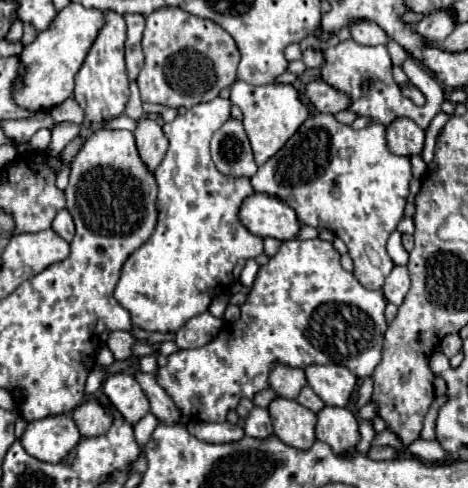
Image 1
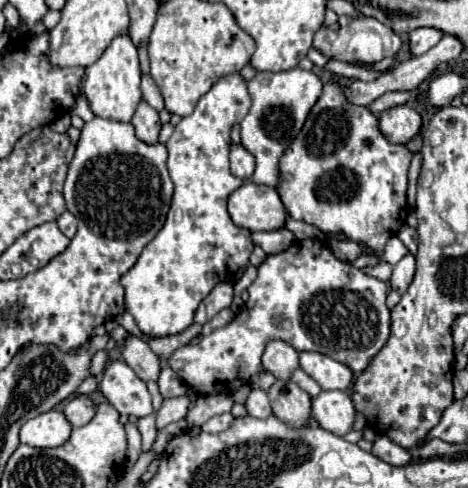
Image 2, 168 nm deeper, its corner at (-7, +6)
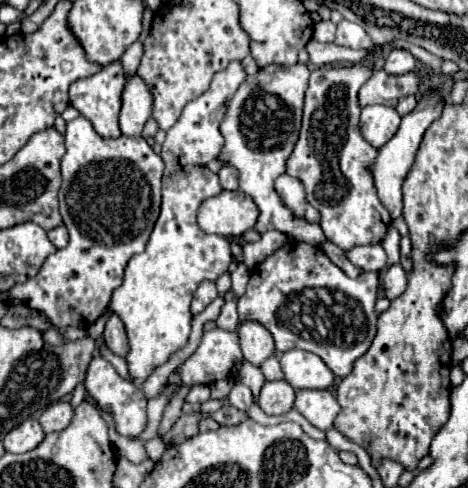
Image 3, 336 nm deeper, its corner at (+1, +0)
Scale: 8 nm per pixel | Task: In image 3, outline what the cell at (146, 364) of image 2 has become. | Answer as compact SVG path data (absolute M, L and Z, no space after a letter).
M114 312L110 314L110 318L106 322L104 342L118 356L124 356L124 352L128 352L128 338L124 336L124 324L122 324L122 320Z

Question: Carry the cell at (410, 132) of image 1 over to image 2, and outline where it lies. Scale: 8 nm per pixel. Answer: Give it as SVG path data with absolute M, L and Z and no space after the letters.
M394 106L380 116L380 130L392 144L406 144L422 132L422 116L410 106Z

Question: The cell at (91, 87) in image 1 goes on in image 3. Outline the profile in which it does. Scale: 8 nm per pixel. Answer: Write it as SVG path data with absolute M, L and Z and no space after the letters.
M112 62L112 64L104 66L98 74L84 78L84 80L76 80L76 84L72 84L72 88L70 88L70 104L86 120L92 122L94 130L102 138L120 138L122 132L118 128L118 114L120 114L122 90L124 90L124 68L120 62Z

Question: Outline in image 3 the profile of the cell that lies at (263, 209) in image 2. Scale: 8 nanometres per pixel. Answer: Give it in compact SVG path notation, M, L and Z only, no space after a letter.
M220 192L198 208L198 226L208 234L240 236L256 224L256 204L242 192Z

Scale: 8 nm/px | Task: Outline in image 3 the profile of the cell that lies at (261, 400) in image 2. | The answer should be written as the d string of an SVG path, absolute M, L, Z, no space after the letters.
M234 382L232 390L228 394L228 402L246 412L254 404L254 398L252 398L252 392L248 386L244 386L242 382Z

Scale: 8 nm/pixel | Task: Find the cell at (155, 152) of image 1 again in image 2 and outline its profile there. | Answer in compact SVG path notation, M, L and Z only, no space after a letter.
M140 102L136 108L136 114L132 118L132 124L136 128L136 136L146 144L158 144L160 134L160 116L158 112L148 106L148 102Z

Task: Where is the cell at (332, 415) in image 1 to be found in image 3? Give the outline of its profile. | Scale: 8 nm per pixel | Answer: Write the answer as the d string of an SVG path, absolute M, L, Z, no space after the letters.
M296 390L294 408L320 430L332 428L340 412L340 404L330 390Z

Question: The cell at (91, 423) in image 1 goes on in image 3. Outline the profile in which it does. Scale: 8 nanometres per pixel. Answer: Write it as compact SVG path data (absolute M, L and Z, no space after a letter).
M56 402L56 404L50 404L42 416L38 418L42 430L48 434L48 432L60 432L64 430L70 420L72 420L72 406L68 402Z

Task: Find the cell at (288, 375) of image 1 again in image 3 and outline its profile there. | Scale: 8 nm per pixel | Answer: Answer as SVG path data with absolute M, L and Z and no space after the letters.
M244 320L238 326L238 338L244 360L252 362L254 366L260 366L260 360L266 360L274 352L272 334L256 320Z

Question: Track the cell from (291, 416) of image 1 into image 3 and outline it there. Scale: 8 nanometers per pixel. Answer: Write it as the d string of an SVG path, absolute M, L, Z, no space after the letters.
M286 380L266 382L262 386L258 404L266 414L286 414L294 406L294 388Z

